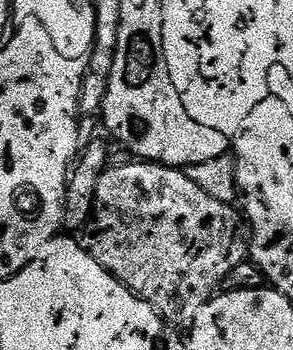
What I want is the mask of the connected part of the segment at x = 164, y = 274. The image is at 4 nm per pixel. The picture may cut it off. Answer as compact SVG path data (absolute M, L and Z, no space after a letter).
M128 160L125 166L112 164L97 186L86 249L125 288L149 302L169 327L188 328L194 316L221 289L220 282L226 281L228 273L249 257L250 246L242 229L241 215L232 209L229 203L206 196L183 169L143 160Z

